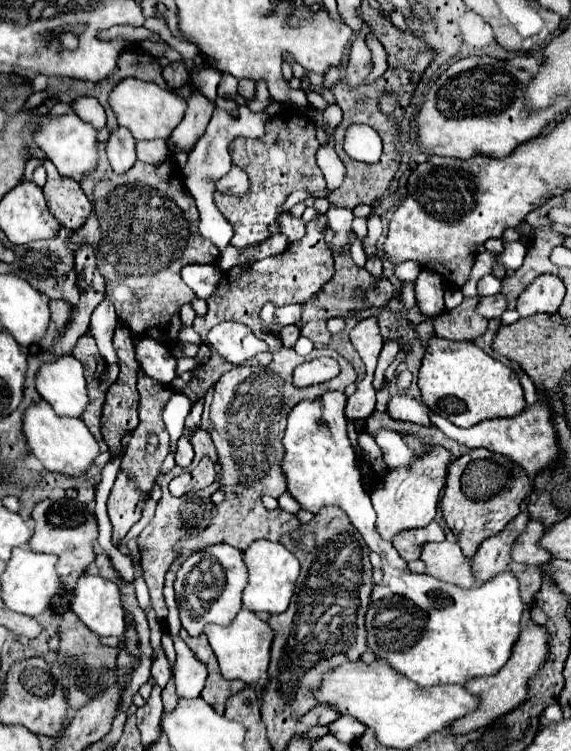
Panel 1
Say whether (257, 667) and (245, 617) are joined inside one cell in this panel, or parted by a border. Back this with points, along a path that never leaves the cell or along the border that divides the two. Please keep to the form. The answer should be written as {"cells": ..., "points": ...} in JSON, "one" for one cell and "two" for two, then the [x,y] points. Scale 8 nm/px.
{"cells":"one","points":[[253,641]]}

